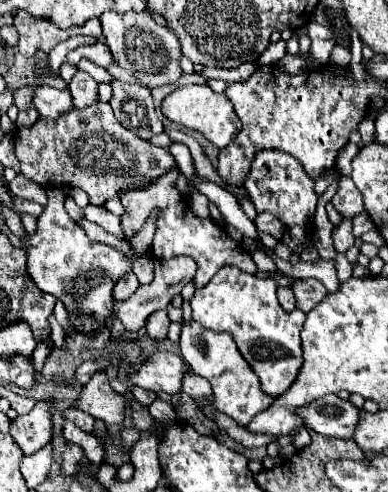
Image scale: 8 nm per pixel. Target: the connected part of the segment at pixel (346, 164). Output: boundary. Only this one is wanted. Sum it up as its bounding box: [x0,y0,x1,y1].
[336,143,358,175]

